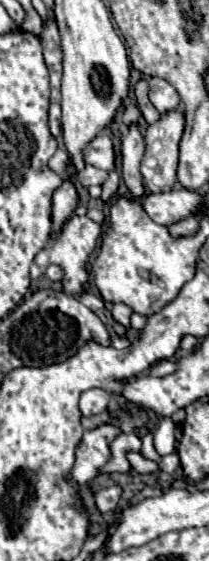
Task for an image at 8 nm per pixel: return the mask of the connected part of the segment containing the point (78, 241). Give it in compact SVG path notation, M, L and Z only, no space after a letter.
M73 215L69 219L69 223L61 229L61 233L43 249L37 253L37 257L34 258L30 268L30 278L32 280L37 279L43 275L48 267L48 263L55 263L63 269L63 291L67 295L77 295L85 289L87 285L87 269L85 269L85 263L89 261L95 245L97 245L97 239L101 235L101 225L91 221L89 217L79 217L79 215Z

